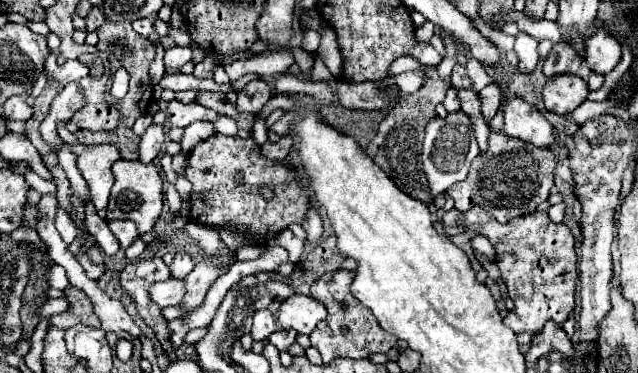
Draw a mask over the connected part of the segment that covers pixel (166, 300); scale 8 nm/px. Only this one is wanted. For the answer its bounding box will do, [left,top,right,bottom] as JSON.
[149,278,185,308]

